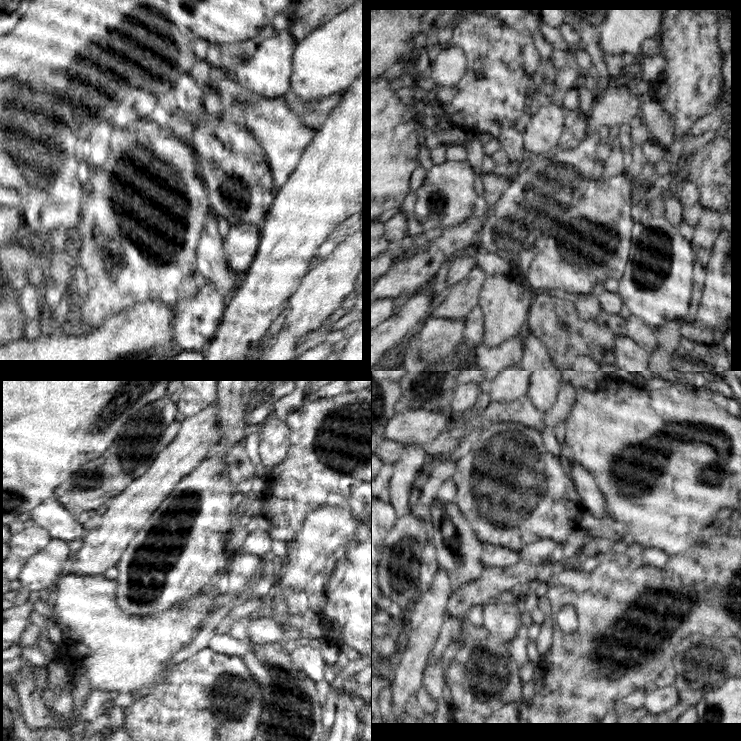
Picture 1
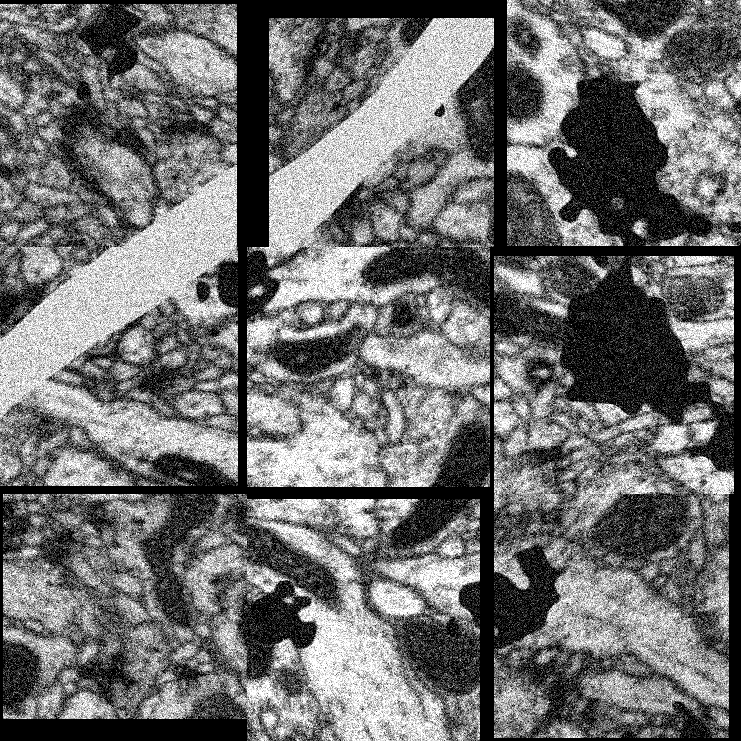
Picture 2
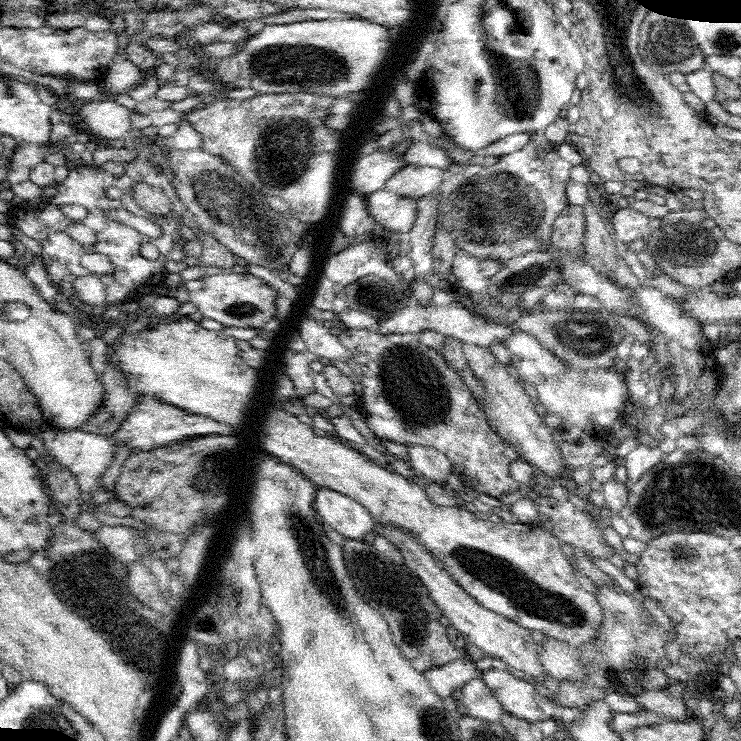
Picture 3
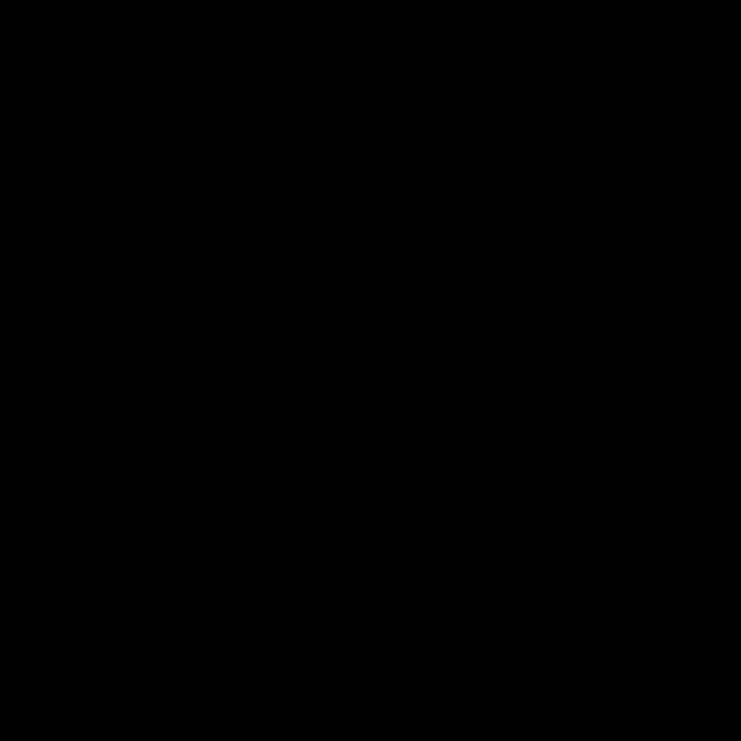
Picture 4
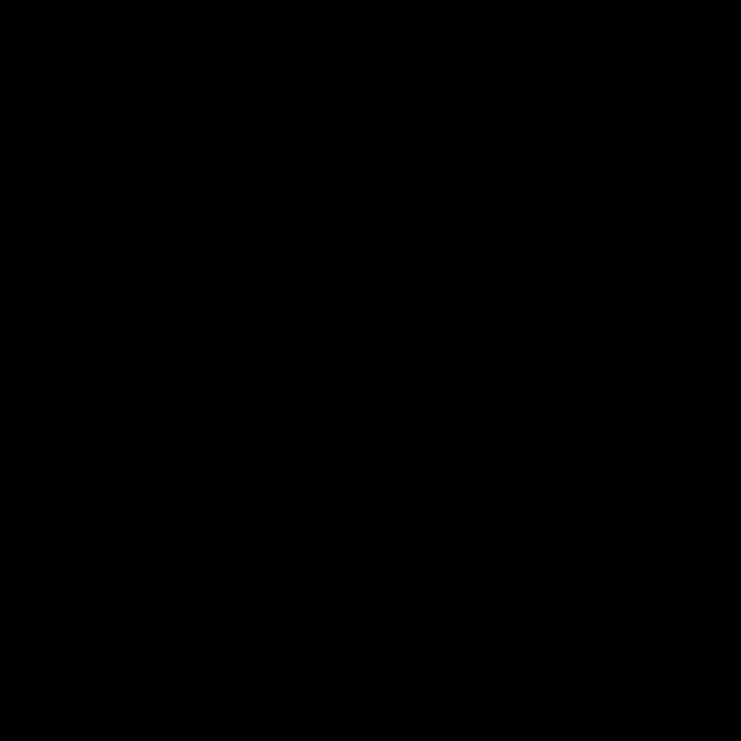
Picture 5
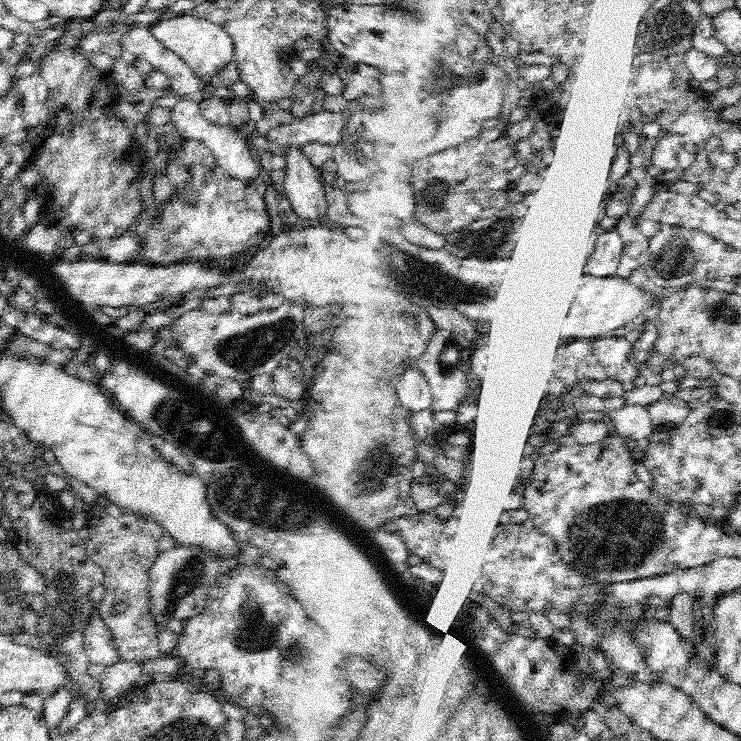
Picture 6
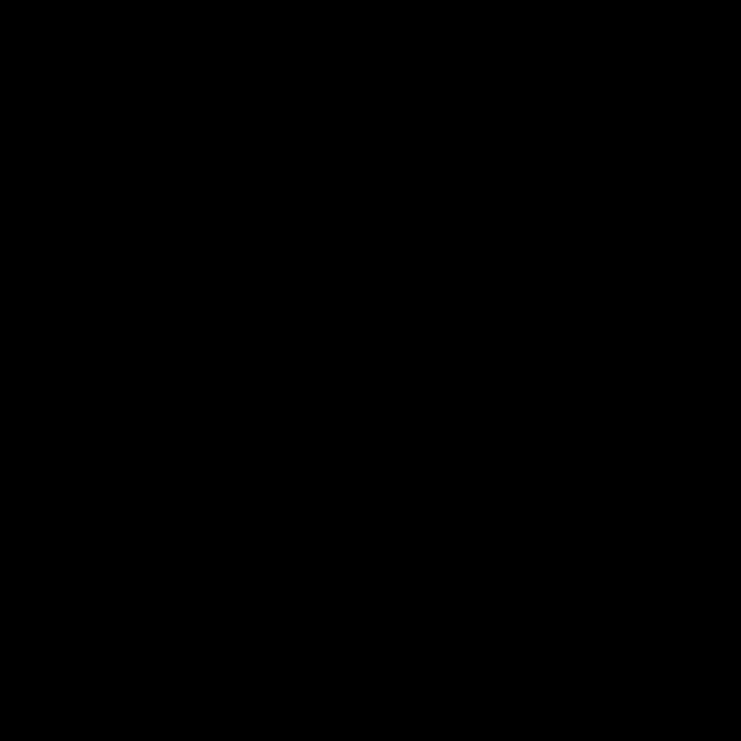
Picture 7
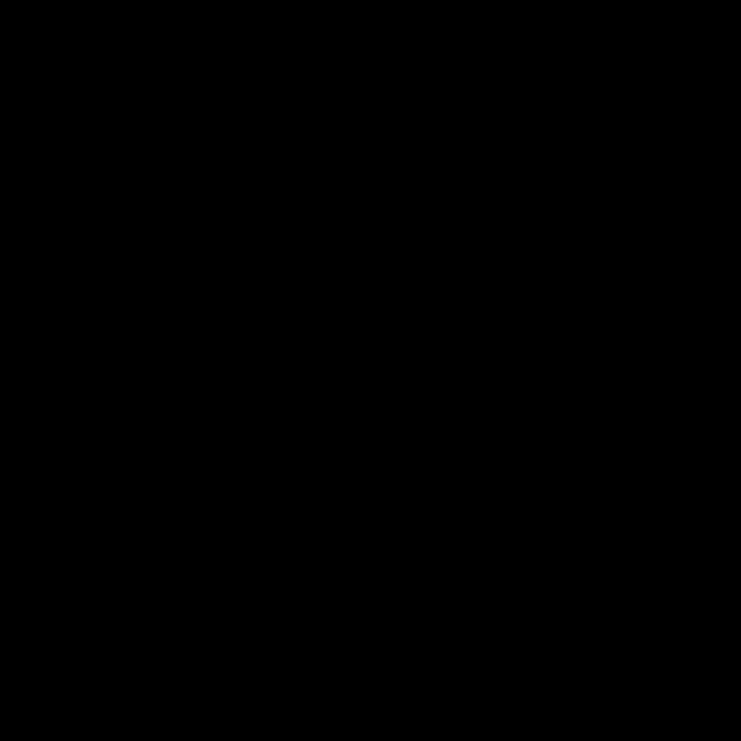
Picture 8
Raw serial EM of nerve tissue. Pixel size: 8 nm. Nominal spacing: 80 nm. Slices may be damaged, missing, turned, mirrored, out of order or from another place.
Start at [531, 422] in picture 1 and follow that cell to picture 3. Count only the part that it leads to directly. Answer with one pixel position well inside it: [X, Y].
[421, 231]

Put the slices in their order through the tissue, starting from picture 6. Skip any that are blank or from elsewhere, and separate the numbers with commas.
6, 2, 3, 1

